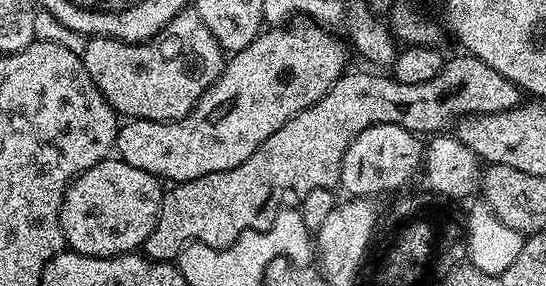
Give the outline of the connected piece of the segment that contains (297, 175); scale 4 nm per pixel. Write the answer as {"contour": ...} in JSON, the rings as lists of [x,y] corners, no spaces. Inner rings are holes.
{"contour":[[[464,52],[461,53],[461,58],[449,57],[444,63],[442,72],[438,72],[438,76],[434,76],[434,80],[426,80],[422,84],[402,84],[397,82],[395,77],[388,76],[383,78],[383,73],[372,72],[376,74],[351,74],[345,72],[340,75],[340,79],[336,81],[328,91],[326,91],[317,102],[310,108],[306,108],[302,112],[294,115],[286,124],[282,124],[282,128],[278,128],[278,132],[274,132],[274,136],[270,136],[265,140],[256,151],[250,156],[250,160],[242,160],[242,164],[238,164],[238,168],[230,168],[226,172],[214,172],[210,176],[202,176],[195,178],[189,182],[177,182],[165,193],[162,204],[160,205],[160,215],[156,221],[154,232],[150,232],[150,236],[144,241],[142,247],[143,253],[147,257],[153,258],[155,262],[172,262],[179,259],[180,251],[190,242],[201,242],[215,250],[225,250],[227,246],[232,246],[240,237],[248,230],[265,230],[266,227],[272,224],[272,221],[278,217],[281,210],[291,207],[293,204],[303,203],[304,197],[315,190],[332,190],[340,185],[340,173],[342,172],[342,160],[346,156],[346,148],[350,148],[350,144],[356,139],[362,131],[371,126],[378,124],[398,124],[402,128],[411,130],[417,136],[436,136],[441,132],[448,132],[453,129],[461,120],[467,119],[473,114],[497,114],[503,110],[509,110],[520,105],[522,101],[522,91],[519,86],[514,85],[510,80],[506,80],[506,76],[502,76],[502,72],[494,72],[494,68],[490,68],[490,64],[486,64],[482,60],[478,60],[475,56]]]}

